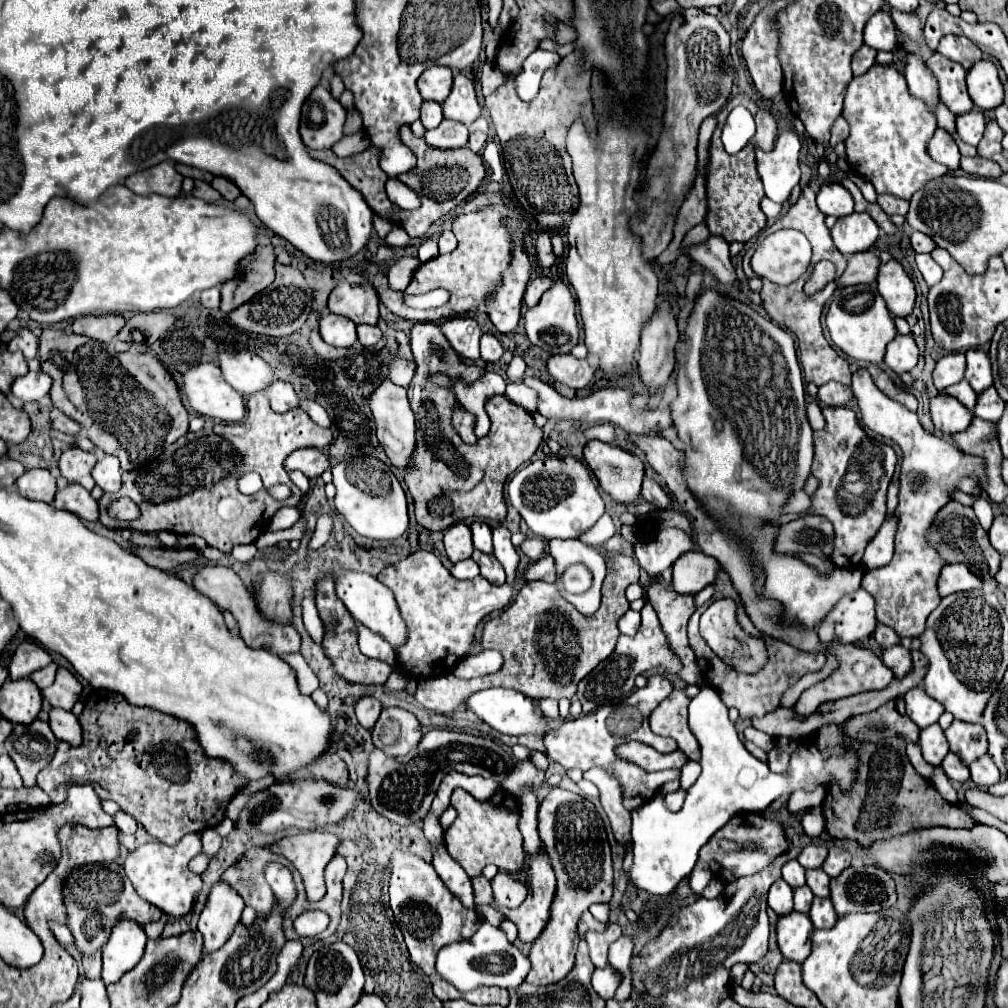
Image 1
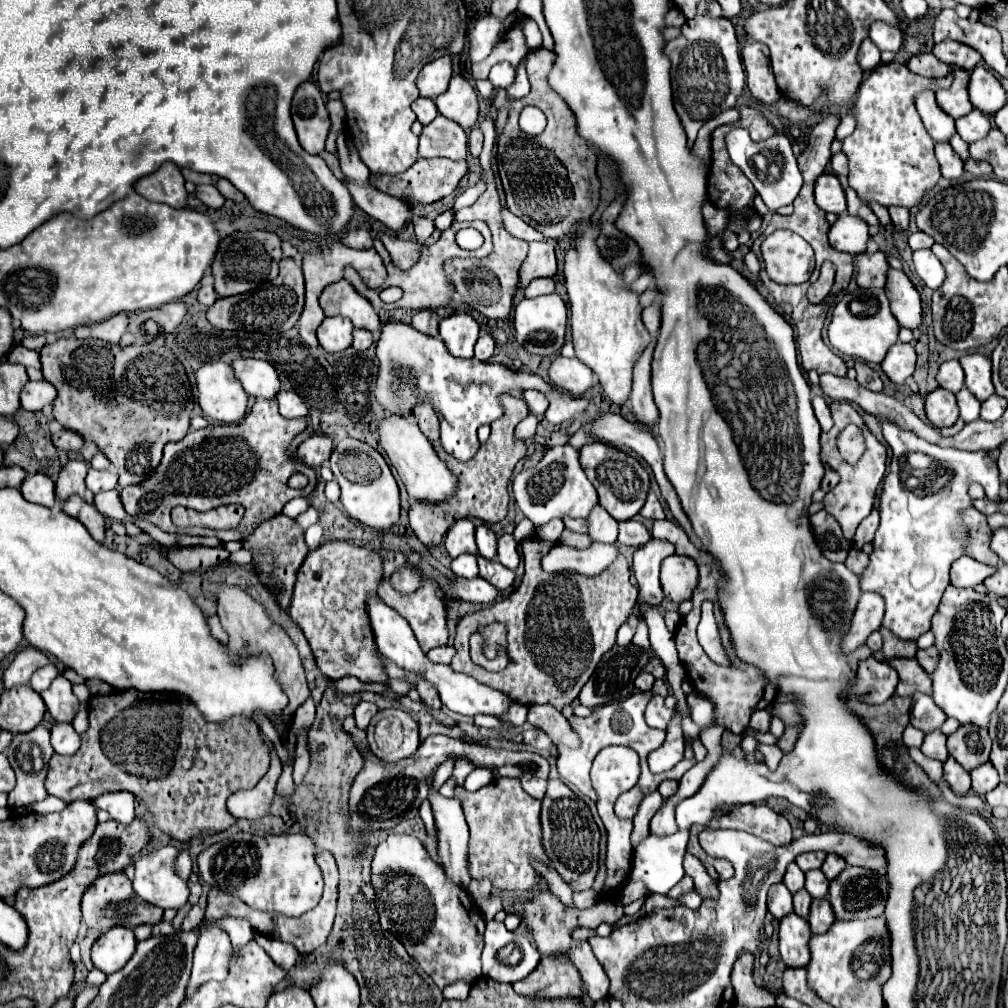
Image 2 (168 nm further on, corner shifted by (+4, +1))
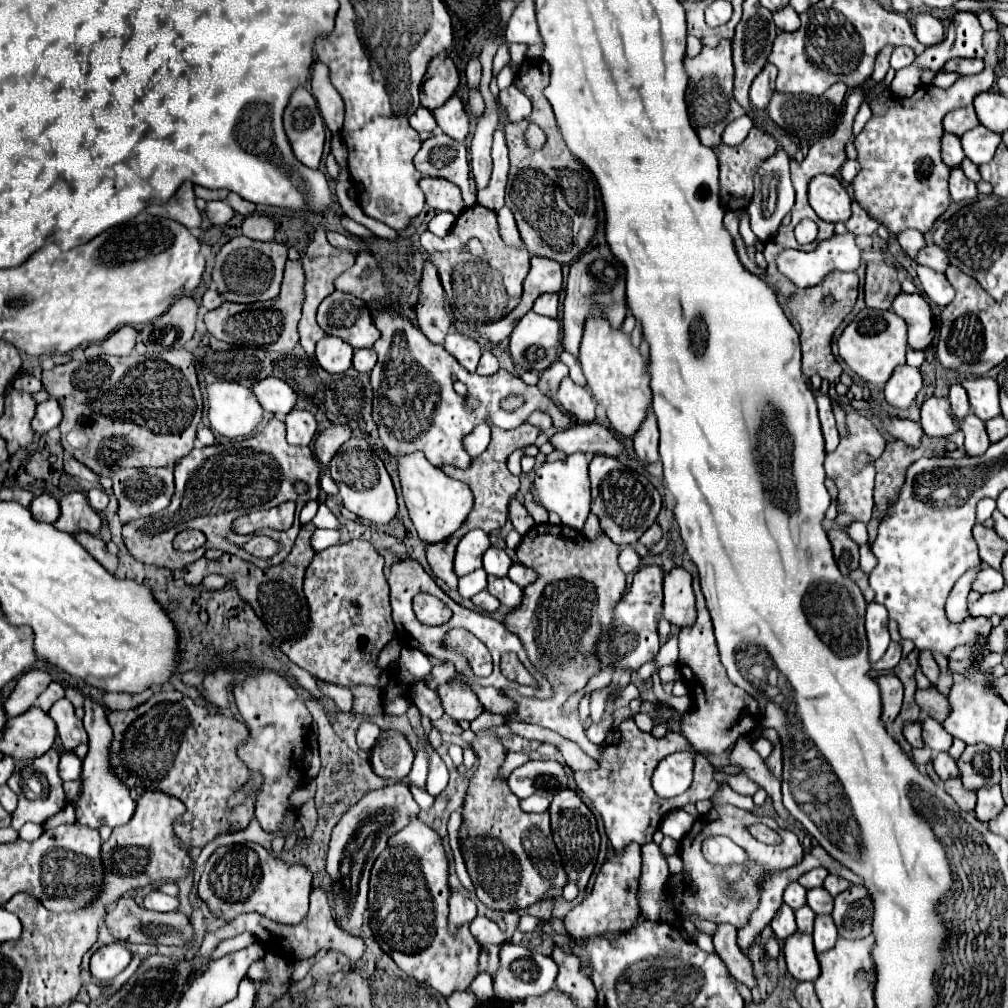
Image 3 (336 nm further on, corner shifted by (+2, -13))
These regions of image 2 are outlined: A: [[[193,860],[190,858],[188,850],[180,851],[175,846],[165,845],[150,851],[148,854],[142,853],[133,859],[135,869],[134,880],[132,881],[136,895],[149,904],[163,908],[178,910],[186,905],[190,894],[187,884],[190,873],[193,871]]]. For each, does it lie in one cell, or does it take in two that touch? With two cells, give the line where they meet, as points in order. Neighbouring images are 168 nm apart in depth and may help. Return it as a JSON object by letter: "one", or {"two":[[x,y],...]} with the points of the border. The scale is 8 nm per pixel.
{"A":{"two":[[179,852],[173,861],[173,870],[186,881]]}}

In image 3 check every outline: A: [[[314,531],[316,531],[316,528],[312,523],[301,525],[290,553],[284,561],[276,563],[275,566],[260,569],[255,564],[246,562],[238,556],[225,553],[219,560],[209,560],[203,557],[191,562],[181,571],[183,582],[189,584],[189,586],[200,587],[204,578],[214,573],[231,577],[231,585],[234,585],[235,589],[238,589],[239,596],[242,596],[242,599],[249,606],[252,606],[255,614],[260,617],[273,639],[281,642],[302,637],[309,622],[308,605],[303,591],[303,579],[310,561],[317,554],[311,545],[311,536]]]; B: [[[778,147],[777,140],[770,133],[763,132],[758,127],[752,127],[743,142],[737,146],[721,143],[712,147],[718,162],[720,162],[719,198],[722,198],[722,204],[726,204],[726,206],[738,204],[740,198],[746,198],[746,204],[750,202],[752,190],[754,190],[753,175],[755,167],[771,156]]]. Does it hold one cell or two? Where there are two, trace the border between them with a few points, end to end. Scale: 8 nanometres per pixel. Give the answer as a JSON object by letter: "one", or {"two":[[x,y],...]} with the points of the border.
{"A":"one","B":"one"}

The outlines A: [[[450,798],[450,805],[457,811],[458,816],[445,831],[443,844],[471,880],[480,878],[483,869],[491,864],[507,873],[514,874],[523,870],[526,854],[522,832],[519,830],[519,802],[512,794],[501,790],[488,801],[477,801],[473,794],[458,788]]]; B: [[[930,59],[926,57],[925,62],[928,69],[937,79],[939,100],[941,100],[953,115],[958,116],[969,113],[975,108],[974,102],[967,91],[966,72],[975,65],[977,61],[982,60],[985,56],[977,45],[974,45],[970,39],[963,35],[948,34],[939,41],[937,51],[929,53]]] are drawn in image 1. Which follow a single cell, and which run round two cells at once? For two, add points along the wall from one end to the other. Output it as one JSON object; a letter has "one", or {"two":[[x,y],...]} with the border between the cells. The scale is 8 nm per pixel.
{"A":"one","B":{"two":[[937,51],[951,60],[955,60],[966,70]]}}

